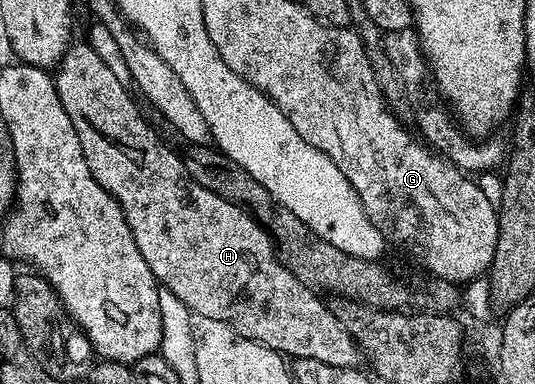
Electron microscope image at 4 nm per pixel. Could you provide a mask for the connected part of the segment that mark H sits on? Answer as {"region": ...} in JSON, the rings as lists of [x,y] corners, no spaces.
{"region":[[[76,42],[69,47],[68,53],[63,56],[55,69],[54,79],[58,90],[58,98],[62,102],[66,114],[70,114],[70,122],[74,122],[74,130],[78,134],[78,142],[82,146],[86,166],[90,166],[90,174],[94,174],[98,186],[102,186],[102,190],[106,190],[118,202],[118,206],[134,234],[134,242],[138,242],[138,250],[142,250],[142,258],[146,258],[146,266],[150,266],[150,270],[163,287],[169,288],[174,294],[178,294],[178,298],[182,298],[185,306],[195,315],[214,318],[218,322],[226,322],[226,326],[234,329],[239,336],[245,336],[254,342],[265,344],[270,350],[279,352],[285,358],[314,358],[318,362],[326,362],[326,366],[361,367],[362,353],[360,347],[356,344],[355,338],[342,326],[342,322],[338,322],[335,311],[331,307],[327,308],[320,301],[323,299],[313,289],[307,288],[302,282],[298,282],[298,278],[294,278],[294,274],[290,274],[290,270],[286,270],[286,266],[282,266],[282,262],[276,257],[276,245],[273,244],[272,237],[261,228],[251,214],[242,211],[238,206],[234,206],[234,202],[226,202],[226,198],[206,190],[206,186],[194,182],[194,178],[186,170],[181,153],[179,151],[175,152],[170,145],[163,144],[160,141],[159,134],[148,125],[147,118],[140,113],[139,106],[132,101],[133,93],[129,86],[118,82],[116,75],[113,75],[113,71],[106,66],[106,63],[102,62],[88,42],[82,42],[82,44]]]}

